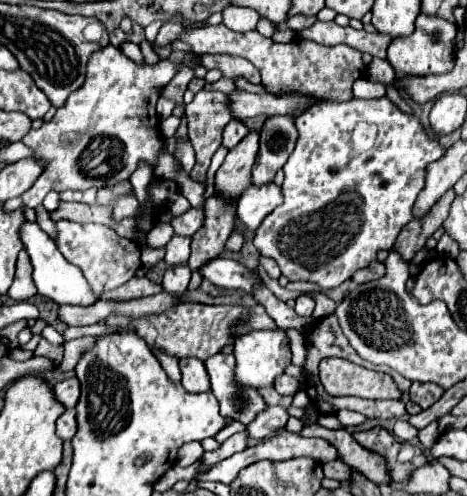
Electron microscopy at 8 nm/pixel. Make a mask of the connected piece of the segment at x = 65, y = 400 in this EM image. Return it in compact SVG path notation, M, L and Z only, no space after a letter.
M68 377L54 385L54 395L64 407L76 407L80 397L80 383L76 377Z

